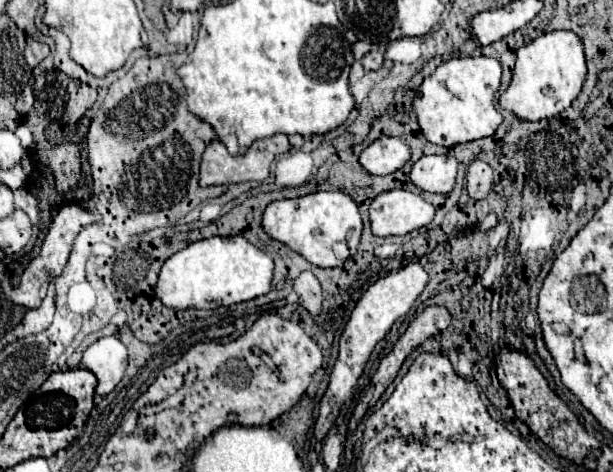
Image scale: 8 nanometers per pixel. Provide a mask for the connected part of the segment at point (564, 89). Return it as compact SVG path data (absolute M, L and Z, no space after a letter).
M553 30L517 50L517 64L509 88L501 94L499 104L517 114L521 120L543 120L559 116L571 106L587 78L583 40L571 30Z

